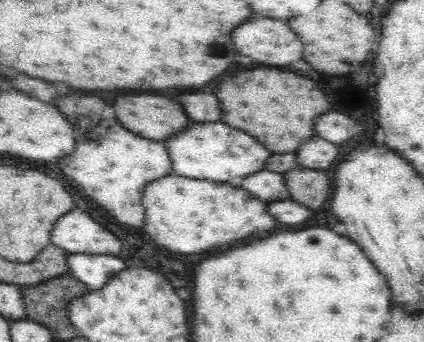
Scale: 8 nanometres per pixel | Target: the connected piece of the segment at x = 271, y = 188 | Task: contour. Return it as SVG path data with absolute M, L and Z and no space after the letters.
M256 170L242 178L240 188L262 202L290 199L280 173Z

